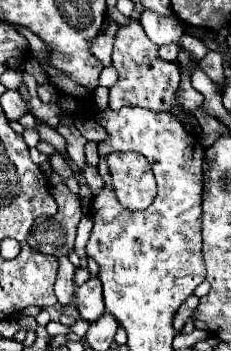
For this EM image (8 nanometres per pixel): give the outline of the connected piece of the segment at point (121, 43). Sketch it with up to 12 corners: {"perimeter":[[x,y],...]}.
{"perimeter":[[129,17],[113,45],[109,107],[179,107],[177,63]]}

